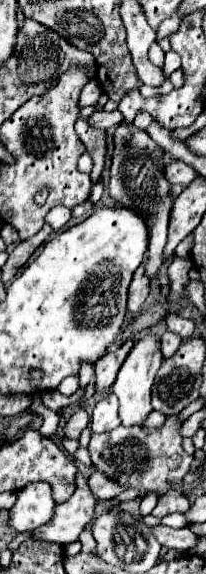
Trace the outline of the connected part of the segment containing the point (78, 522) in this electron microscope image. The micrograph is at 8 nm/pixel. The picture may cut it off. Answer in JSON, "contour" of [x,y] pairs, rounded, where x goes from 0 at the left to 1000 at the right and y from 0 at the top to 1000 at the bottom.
{"contour":[[[379,821],[369,845],[379,848],[369,848],[359,862],[320,876],[272,880],[272,897],[252,901],[252,908],[175,922],[184,939],[330,949],[330,946],[369,943],[379,932],[447,911],[466,869],[427,855],[417,831],[398,821]]]}

